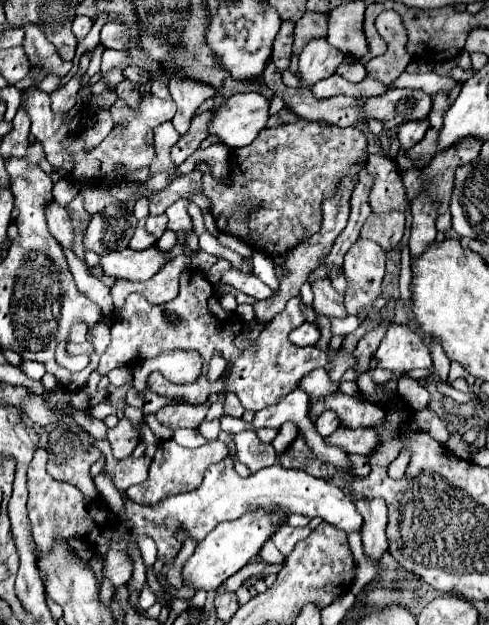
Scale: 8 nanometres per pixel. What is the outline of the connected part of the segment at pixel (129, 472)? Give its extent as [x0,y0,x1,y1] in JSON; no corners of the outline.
[89,435,151,493]

